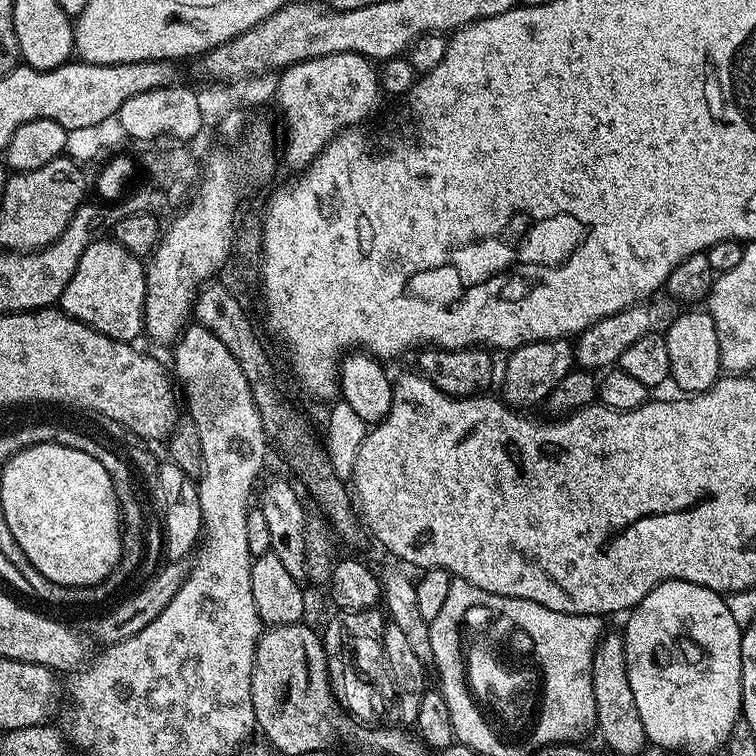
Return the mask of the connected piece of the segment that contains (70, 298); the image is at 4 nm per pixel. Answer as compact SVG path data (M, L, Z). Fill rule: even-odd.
M114 238L108 240L93 239L91 246L78 258L78 270L74 270L74 278L66 286L66 290L60 295L59 307L76 320L88 324L94 330L106 334L115 340L125 342L135 341L136 335L144 332L144 299L146 298L145 265L141 257L130 254L130 250L118 243Z

